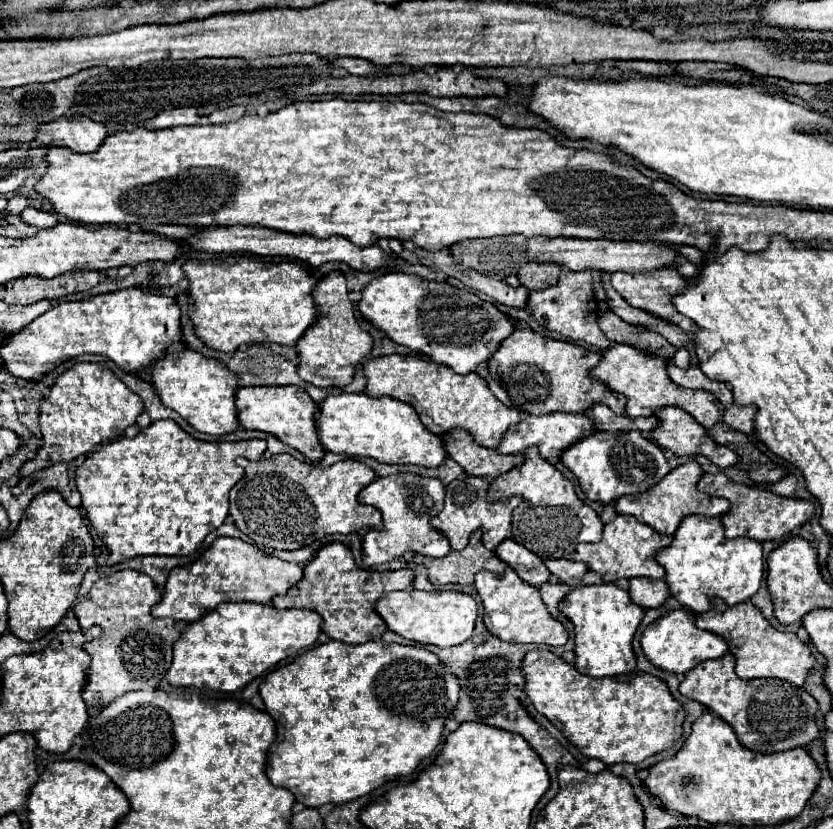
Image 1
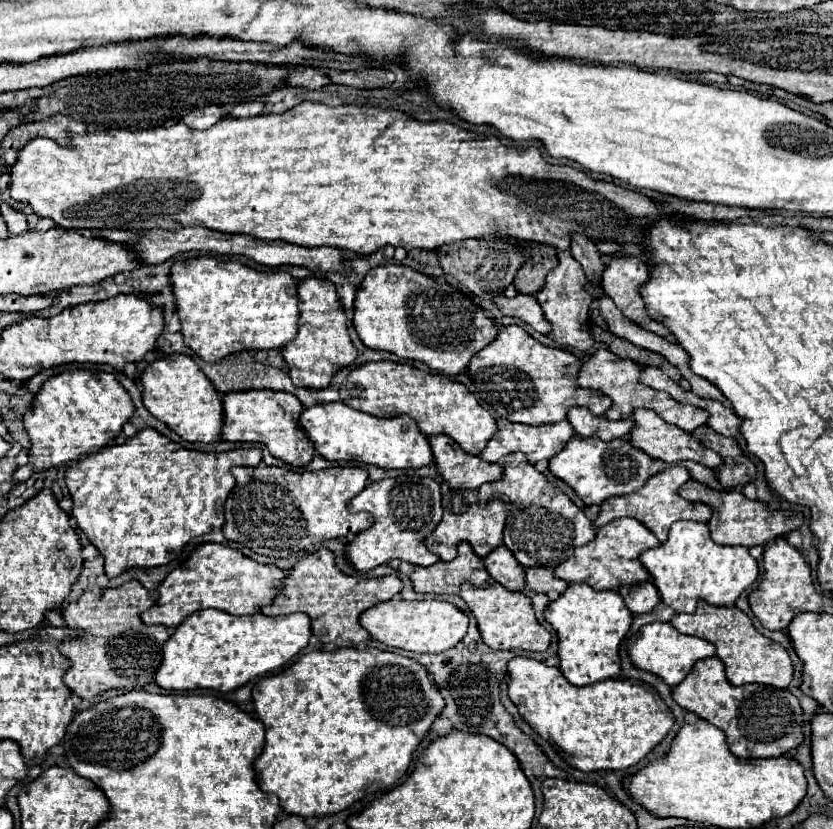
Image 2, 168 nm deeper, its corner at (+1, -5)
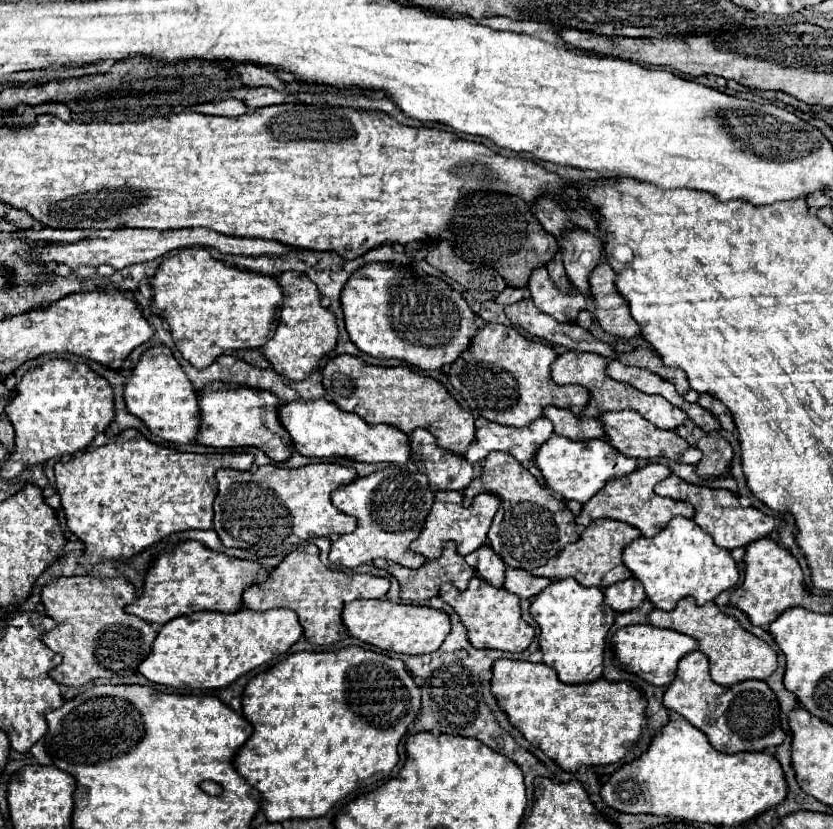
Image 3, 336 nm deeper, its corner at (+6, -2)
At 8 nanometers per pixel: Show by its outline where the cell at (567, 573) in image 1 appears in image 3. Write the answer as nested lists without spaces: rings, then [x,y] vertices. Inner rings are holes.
[[[507,569],[505,573],[505,589],[509,593],[515,593],[519,595],[521,599],[531,599],[535,595],[539,595],[539,591],[543,591],[545,587],[549,587],[551,581],[547,577],[535,577],[527,571],[521,571],[521,569]]]

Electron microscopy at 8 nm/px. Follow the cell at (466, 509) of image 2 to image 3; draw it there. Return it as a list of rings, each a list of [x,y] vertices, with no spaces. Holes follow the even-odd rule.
[[[437,491],[435,503],[425,521],[425,527],[423,527],[421,535],[411,543],[411,547],[413,547],[413,551],[425,555],[427,559],[439,559],[441,551],[443,551],[443,543],[455,541],[457,551],[465,557],[471,551],[477,551],[481,545],[487,543],[487,531],[497,513],[497,507],[499,507],[499,499],[497,499],[497,495],[491,495],[491,493],[477,495],[477,499],[469,507],[465,507],[461,491]]]

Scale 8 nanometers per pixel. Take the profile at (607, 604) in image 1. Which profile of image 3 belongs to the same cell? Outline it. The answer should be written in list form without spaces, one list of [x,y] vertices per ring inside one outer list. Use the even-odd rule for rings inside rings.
[[[573,577],[553,581],[535,597],[529,613],[541,627],[539,645],[543,651],[543,663],[553,667],[561,681],[589,683],[603,675],[605,641],[615,621],[615,611],[605,605],[601,589],[583,587]]]

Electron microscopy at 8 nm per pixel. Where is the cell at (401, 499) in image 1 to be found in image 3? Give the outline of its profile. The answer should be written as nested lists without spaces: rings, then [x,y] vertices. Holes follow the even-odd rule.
[[[395,465],[391,467],[385,467],[381,471],[375,471],[367,477],[357,477],[353,483],[337,489],[333,495],[331,495],[331,501],[337,509],[341,509],[343,513],[347,515],[355,515],[357,517],[357,529],[349,535],[341,535],[337,537],[333,543],[331,543],[331,553],[329,553],[329,561],[333,565],[337,565],[337,561],[341,563],[341,567],[357,567],[357,565],[363,565],[363,563],[369,563],[377,557],[383,557],[383,559],[389,559],[389,561],[395,561],[403,567],[411,567],[411,569],[417,569],[421,567],[427,559],[419,553],[413,553],[409,549],[409,543],[413,539],[419,537],[421,529],[423,529],[423,523],[431,511],[431,505],[433,505],[433,491],[429,489],[429,479],[427,475],[423,473],[409,473],[409,471],[397,471]]]

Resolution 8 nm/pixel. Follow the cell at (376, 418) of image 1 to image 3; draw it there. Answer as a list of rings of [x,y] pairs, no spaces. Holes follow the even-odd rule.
[[[327,399],[291,401],[281,405],[279,419],[289,431],[295,449],[305,457],[347,457],[361,463],[407,463],[411,457],[409,437],[391,425],[369,425],[355,413],[345,413]]]

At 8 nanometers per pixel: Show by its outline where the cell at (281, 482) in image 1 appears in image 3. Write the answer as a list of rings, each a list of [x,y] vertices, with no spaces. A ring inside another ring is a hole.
[[[311,463],[299,469],[283,469],[277,465],[263,465],[263,467],[251,467],[249,471],[239,469],[219,469],[217,471],[217,483],[219,493],[215,499],[215,519],[213,529],[217,531],[221,543],[225,547],[241,547],[257,557],[267,555],[283,555],[291,547],[295,547],[301,541],[313,539],[313,537],[337,537],[343,533],[351,533],[357,527],[357,519],[345,515],[331,503],[331,493],[339,487],[345,487],[355,481],[357,471],[353,467],[345,467],[339,463]]]

